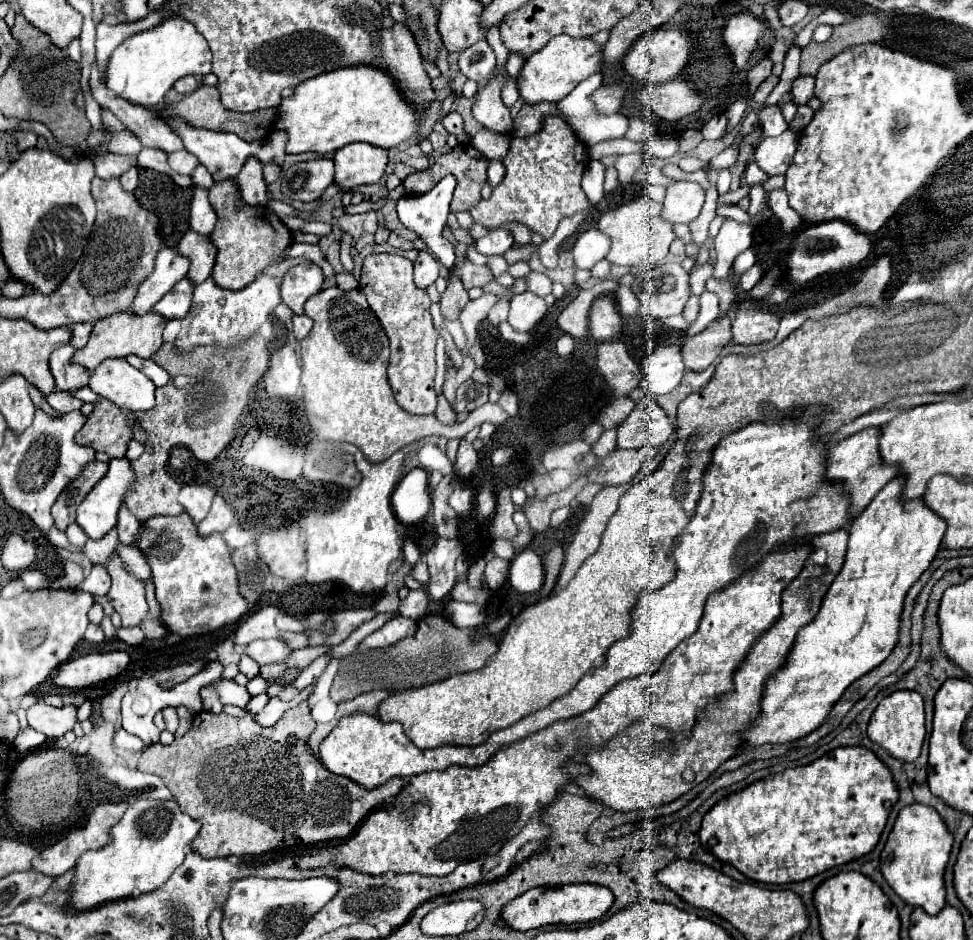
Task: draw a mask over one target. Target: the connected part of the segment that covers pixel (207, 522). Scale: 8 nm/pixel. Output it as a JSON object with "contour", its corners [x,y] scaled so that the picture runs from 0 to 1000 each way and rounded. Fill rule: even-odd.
{"contour":[[[222,527],[212,552],[206,554],[206,559],[203,559],[203,567],[208,571],[212,571],[216,567],[230,567],[238,559],[238,554],[240,554],[238,541],[226,527]]]}

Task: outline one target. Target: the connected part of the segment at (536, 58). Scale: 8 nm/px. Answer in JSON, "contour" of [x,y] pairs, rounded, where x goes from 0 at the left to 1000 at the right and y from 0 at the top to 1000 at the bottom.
{"contour":[[[573,37],[573,39],[567,39],[567,44],[563,44],[563,48],[559,52],[555,52],[553,56],[543,61],[530,90],[534,95],[534,103],[541,110],[555,110],[555,107],[573,110],[596,86],[610,80],[619,71],[619,67],[621,67],[621,54],[606,39],[592,41],[588,37]]]}

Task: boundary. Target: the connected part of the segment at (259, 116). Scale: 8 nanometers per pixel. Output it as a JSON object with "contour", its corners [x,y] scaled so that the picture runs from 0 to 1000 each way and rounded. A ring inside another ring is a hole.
{"contour":[[[206,90],[199,99],[191,101],[187,107],[181,110],[169,110],[164,112],[164,118],[169,120],[169,124],[183,124],[189,131],[201,135],[201,137],[216,137],[216,139],[234,139],[234,141],[243,141],[247,148],[251,150],[263,150],[263,148],[271,148],[275,146],[275,141],[280,139],[280,129],[284,118],[275,116],[275,118],[263,118],[263,120],[245,120],[245,118],[234,118],[228,110],[226,110],[226,101],[222,93],[214,93],[214,90]]]}

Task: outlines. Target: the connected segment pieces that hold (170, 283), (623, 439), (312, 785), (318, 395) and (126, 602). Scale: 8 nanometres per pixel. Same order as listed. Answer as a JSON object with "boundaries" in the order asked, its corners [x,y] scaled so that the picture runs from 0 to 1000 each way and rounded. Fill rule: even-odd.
{"boundaries":[[[[164,265],[160,271],[160,284],[150,295],[150,299],[142,305],[142,312],[136,320],[132,333],[136,335],[150,335],[156,327],[179,305],[181,299],[189,297],[193,290],[195,278],[187,273],[181,265]]],[[[668,422],[654,429],[652,437],[645,441],[641,450],[635,454],[635,478],[658,478],[658,476],[672,476],[678,478],[693,454],[684,439],[672,429]]],[[[314,746],[296,754],[280,773],[265,771],[261,767],[261,759],[238,763],[232,759],[220,761],[206,756],[199,761],[199,771],[189,784],[179,786],[175,793],[154,793],[142,807],[142,818],[162,824],[177,841],[185,861],[208,878],[206,886],[197,895],[197,903],[208,912],[267,910],[308,897],[354,893],[382,861],[413,839],[413,829],[403,827],[399,833],[376,841],[368,833],[339,822],[317,797],[314,788],[323,773],[325,769],[319,763]]],[[[339,305],[314,320],[314,335],[323,341],[321,352],[310,363],[310,412],[312,412],[312,437],[317,444],[317,450],[321,459],[335,469],[345,471],[362,471],[366,473],[378,490],[391,493],[399,488],[409,478],[417,476],[419,471],[432,469],[440,463],[456,463],[459,467],[475,467],[481,459],[487,454],[493,454],[495,450],[504,448],[508,452],[514,452],[522,446],[522,439],[512,429],[497,429],[495,433],[487,435],[477,450],[456,452],[448,444],[423,444],[417,439],[405,424],[403,412],[399,410],[399,382],[401,382],[401,363],[395,354],[395,348],[391,346],[384,331],[378,327],[376,316],[372,310],[351,310],[349,305]]],[[[117,590],[109,605],[115,614],[115,624],[111,629],[111,637],[113,637],[115,646],[123,652],[125,665],[144,665],[152,656],[148,620],[140,618],[140,614],[129,610],[127,601],[123,601],[123,597],[119,597]]]]}

